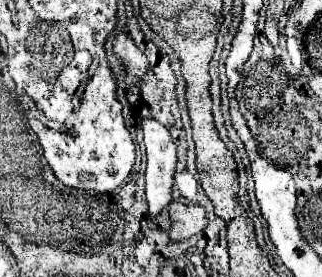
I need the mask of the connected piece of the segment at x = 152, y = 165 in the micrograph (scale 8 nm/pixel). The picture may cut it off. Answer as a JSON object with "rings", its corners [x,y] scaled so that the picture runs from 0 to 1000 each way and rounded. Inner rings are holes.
{"rings":[[[444,426],[438,462],[444,462],[444,484],[450,484],[444,513],[450,513],[450,542],[457,542],[450,715],[463,729],[463,773],[488,780],[531,729],[531,671],[537,671],[537,628],[543,628],[543,599],[550,599],[550,549],[543,549],[543,520],[531,505],[531,484],[506,448],[494,448],[475,426]]]}

